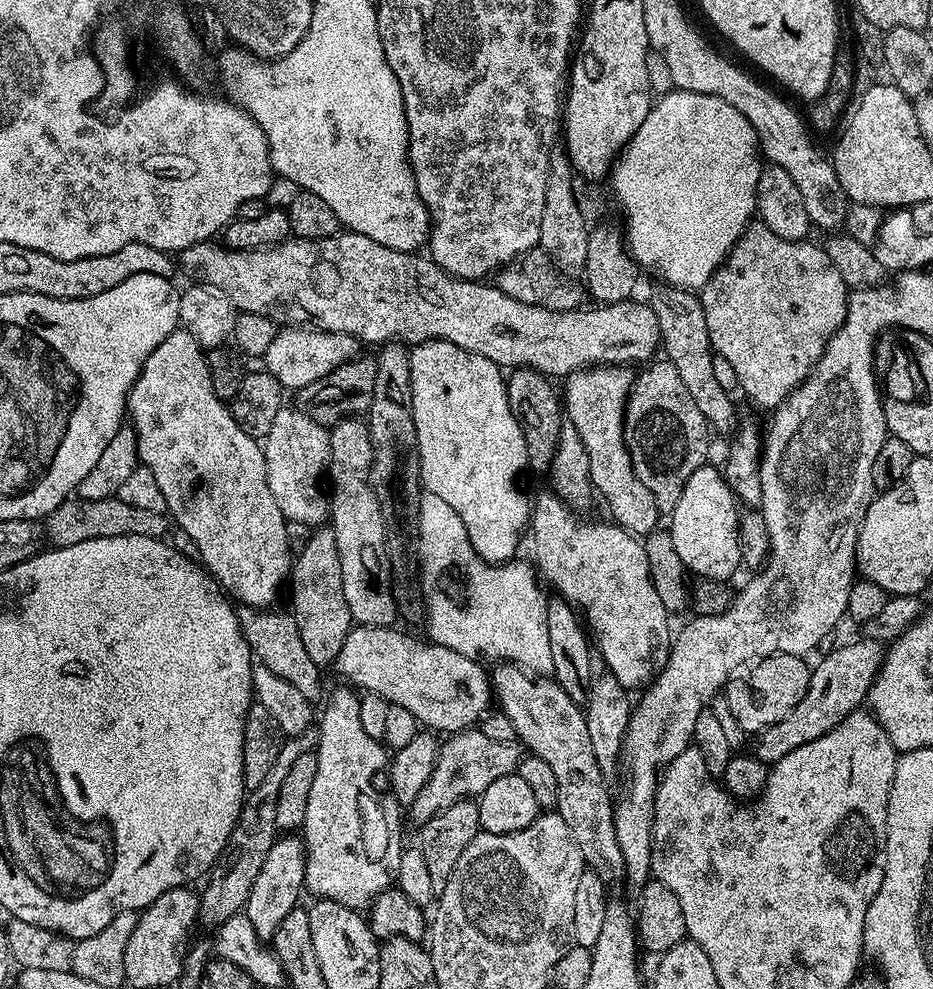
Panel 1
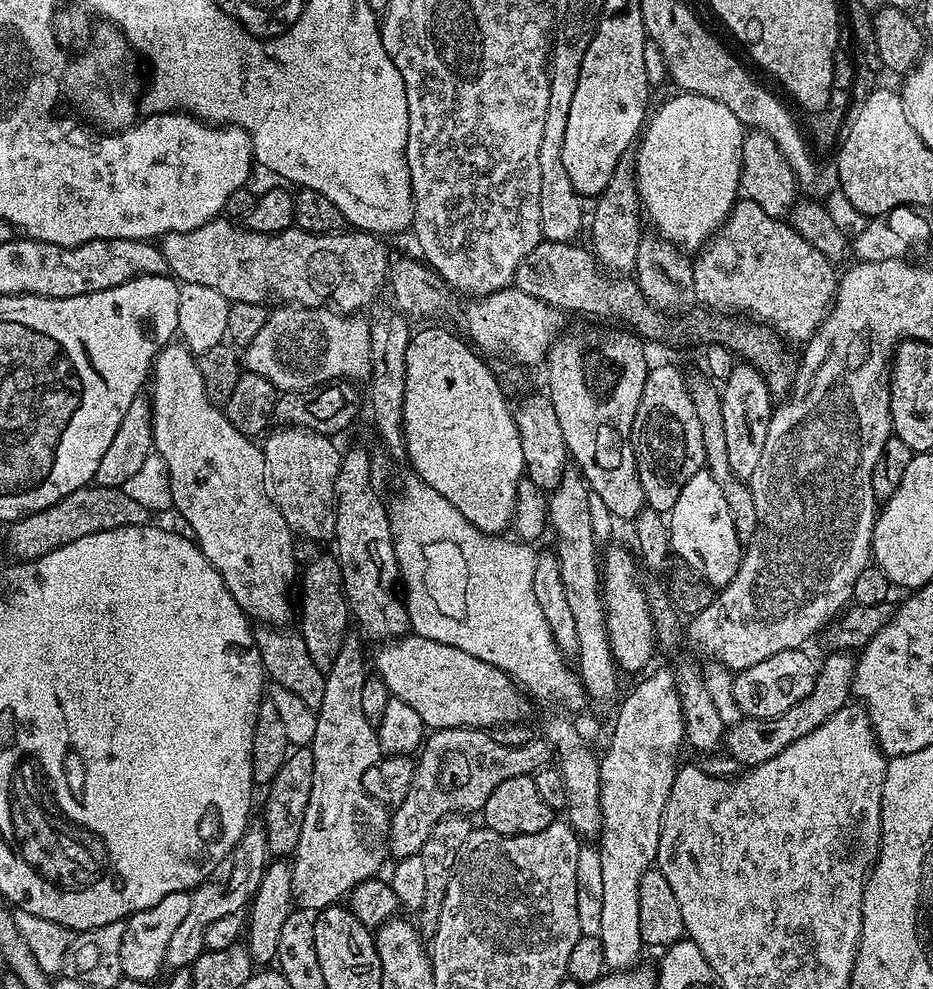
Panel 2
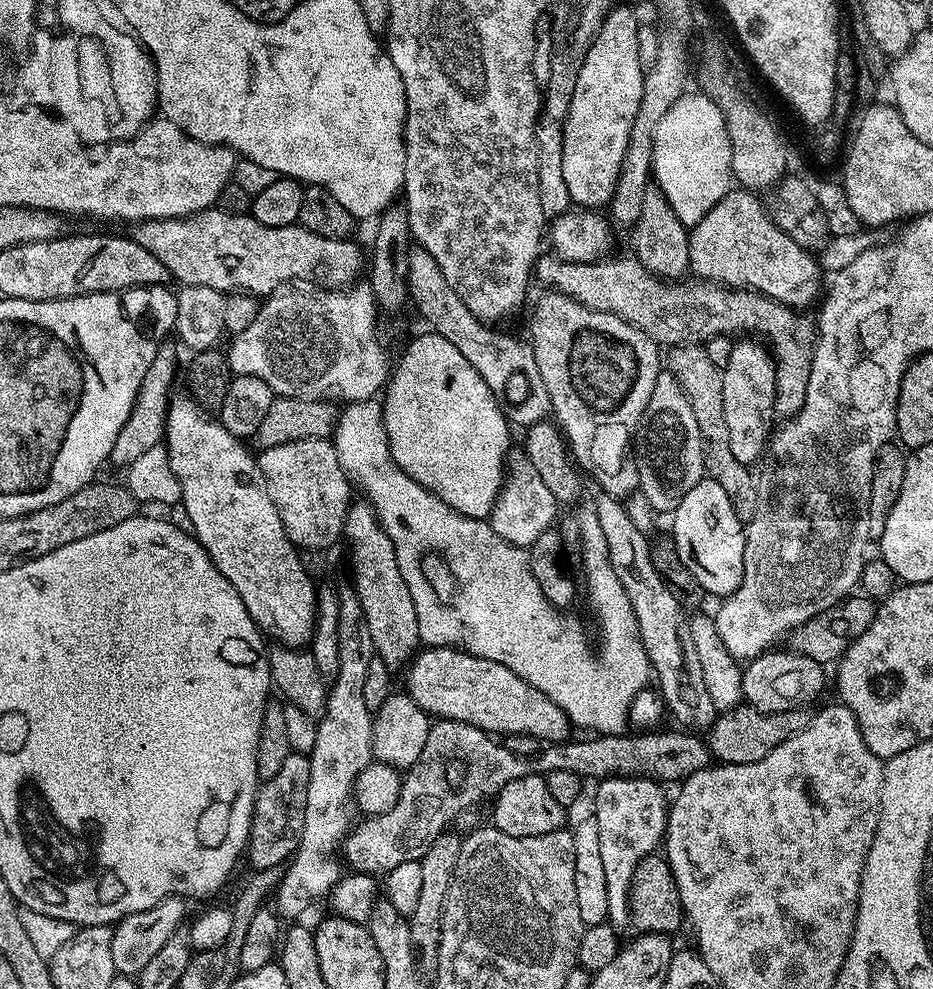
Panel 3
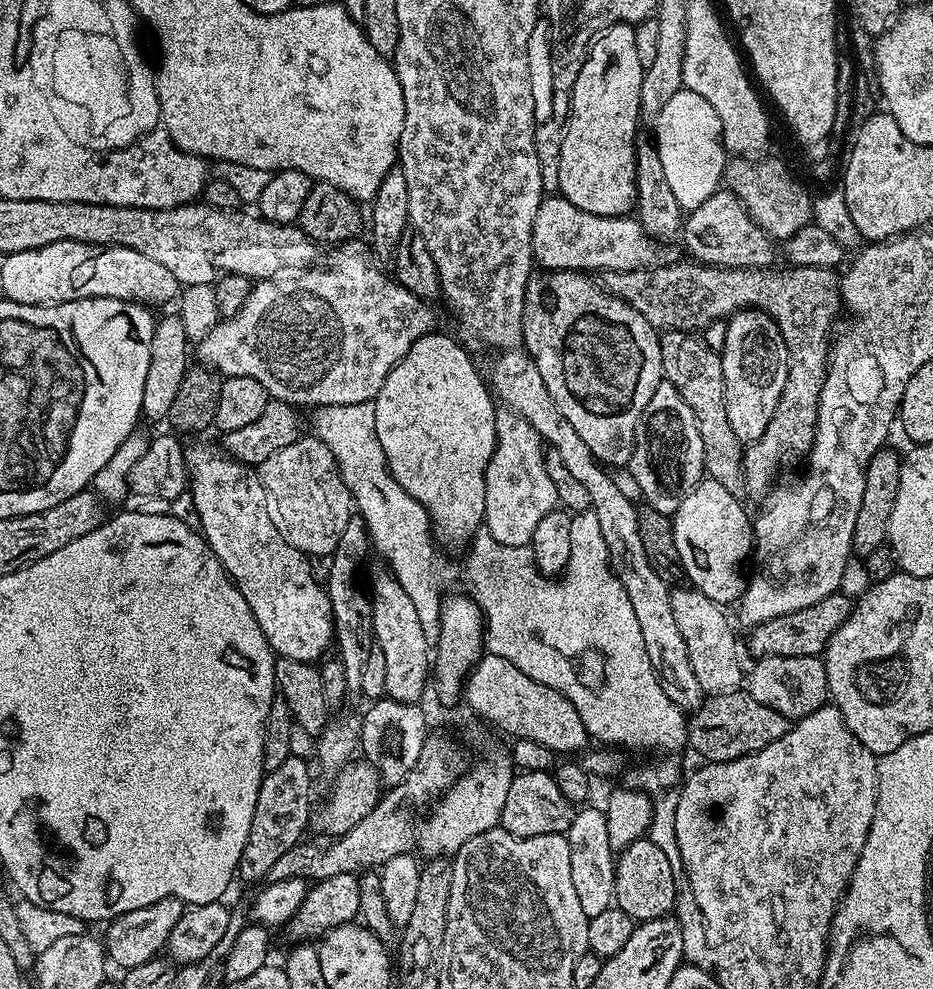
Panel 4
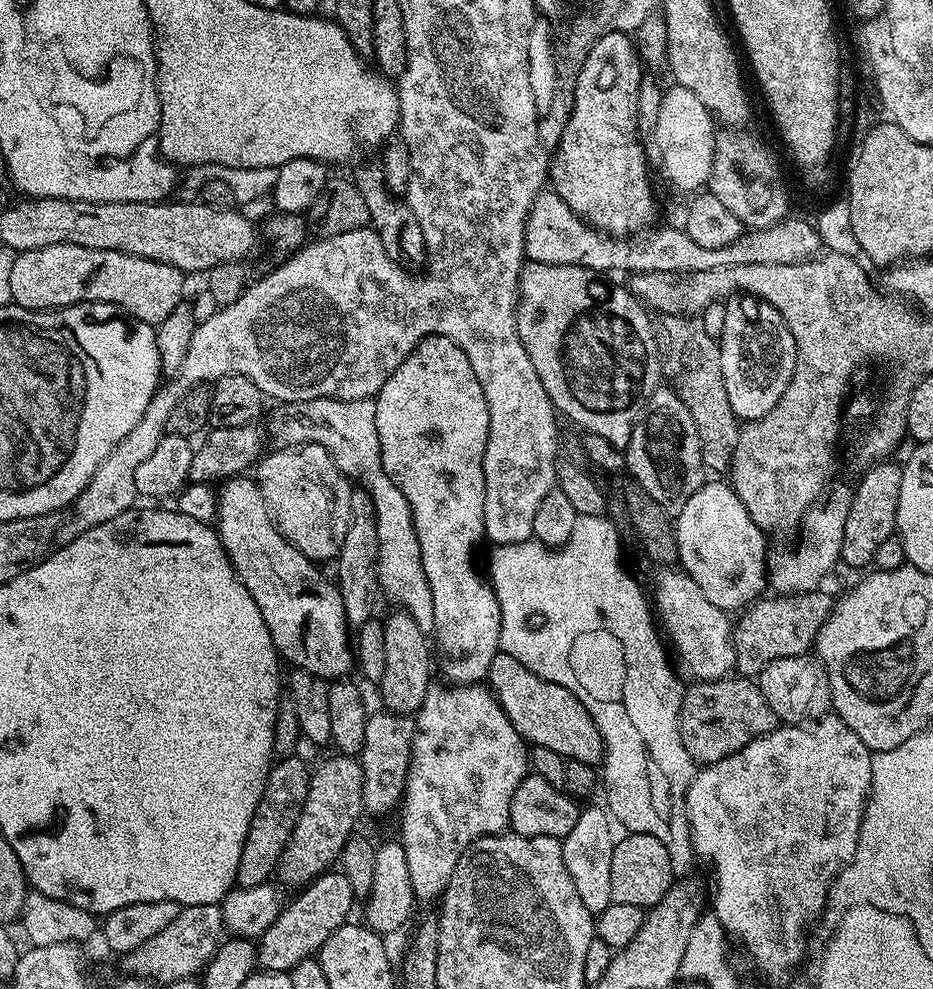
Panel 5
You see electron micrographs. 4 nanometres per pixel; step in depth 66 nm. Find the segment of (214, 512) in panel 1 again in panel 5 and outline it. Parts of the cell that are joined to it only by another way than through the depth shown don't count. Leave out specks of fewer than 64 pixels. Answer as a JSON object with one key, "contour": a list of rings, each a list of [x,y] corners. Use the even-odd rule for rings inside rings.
{"contour":[[[241,474],[228,478],[219,485],[214,527],[220,533],[222,546],[242,586],[250,590],[250,598],[254,598],[254,606],[262,610],[266,630],[270,630],[270,638],[274,642],[277,653],[287,663],[289,660],[293,669],[301,668],[310,674],[321,676],[323,680],[335,682],[347,677],[348,671],[353,671],[354,668],[354,648],[350,643],[350,625],[342,606],[342,594],[336,589],[335,583],[326,580],[321,569],[309,560],[306,554],[298,551],[276,529],[272,515],[269,514],[266,502],[260,493],[260,485],[255,479]]]}

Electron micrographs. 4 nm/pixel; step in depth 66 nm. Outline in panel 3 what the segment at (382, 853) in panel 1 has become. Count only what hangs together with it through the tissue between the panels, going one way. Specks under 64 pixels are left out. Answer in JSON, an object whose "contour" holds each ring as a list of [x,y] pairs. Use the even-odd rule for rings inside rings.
{"contour":[[[341,587],[338,595],[338,678],[330,682],[326,710],[323,716],[319,717],[314,748],[308,756],[310,790],[306,790],[306,822],[300,845],[296,847],[296,853],[291,860],[287,861],[281,882],[274,893],[275,911],[288,922],[303,917],[300,915],[320,899],[321,903],[331,893],[333,886],[341,880],[342,864],[337,852],[354,827],[352,808],[354,812],[356,778],[361,770],[374,760],[374,713],[362,699],[366,670],[370,667],[370,662],[377,659],[374,638],[370,638],[370,626],[366,626],[366,614],[362,614],[362,602],[356,596],[355,588]]]}

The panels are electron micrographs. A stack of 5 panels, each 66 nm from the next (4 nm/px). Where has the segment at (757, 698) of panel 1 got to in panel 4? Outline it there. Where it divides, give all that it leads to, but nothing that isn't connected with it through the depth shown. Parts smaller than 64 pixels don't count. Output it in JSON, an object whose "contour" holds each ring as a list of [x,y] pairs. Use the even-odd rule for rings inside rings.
{"contour":[[[762,656],[746,676],[746,690],[762,706],[778,710],[789,721],[801,720],[829,703],[828,675],[820,656]]]}

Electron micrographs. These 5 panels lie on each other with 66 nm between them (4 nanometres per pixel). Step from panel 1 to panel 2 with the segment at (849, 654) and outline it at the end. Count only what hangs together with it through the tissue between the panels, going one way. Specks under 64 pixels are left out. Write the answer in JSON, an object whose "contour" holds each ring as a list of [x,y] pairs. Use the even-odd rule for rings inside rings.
{"contour":[[[848,652],[828,654],[824,664],[822,660],[819,665],[816,673],[816,685],[812,693],[806,698],[802,698],[802,702],[790,706],[790,710],[786,710],[786,714],[765,720],[743,718],[737,724],[729,727],[722,743],[727,755],[736,759],[741,766],[756,768],[762,762],[770,762],[770,758],[782,754],[782,750],[786,750],[786,746],[790,746],[790,742],[798,742],[798,738],[806,738],[806,734],[810,734],[810,730],[818,730],[818,726],[822,726],[822,722],[826,722],[826,718],[838,714],[838,710],[842,710],[842,706],[849,703],[855,669],[855,659]]]}

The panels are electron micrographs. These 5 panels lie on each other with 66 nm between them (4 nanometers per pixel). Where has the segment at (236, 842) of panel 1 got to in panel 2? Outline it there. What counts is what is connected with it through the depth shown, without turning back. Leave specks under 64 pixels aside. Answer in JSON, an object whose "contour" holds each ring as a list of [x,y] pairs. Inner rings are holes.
{"contour":[[[260,822],[253,823],[245,829],[242,838],[238,838],[234,850],[230,850],[230,854],[226,854],[222,862],[218,862],[216,869],[199,886],[192,889],[190,910],[186,913],[186,919],[179,924],[178,930],[174,930],[170,937],[170,946],[166,946],[165,969],[191,968],[193,962],[206,950],[206,930],[210,930],[210,926],[214,926],[218,918],[226,918],[226,914],[234,914],[249,907],[269,863],[270,853],[264,825]]]}

